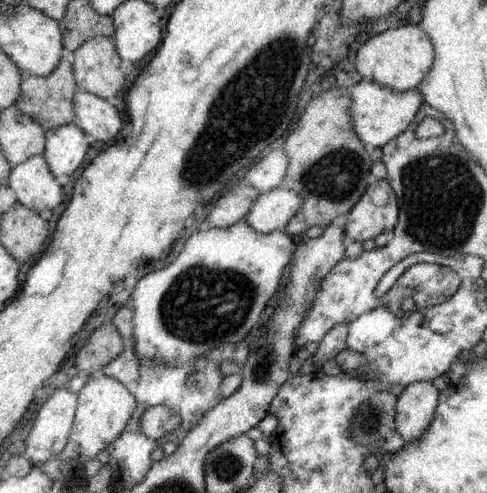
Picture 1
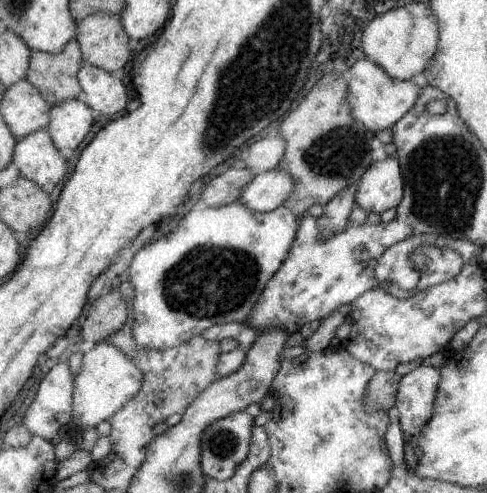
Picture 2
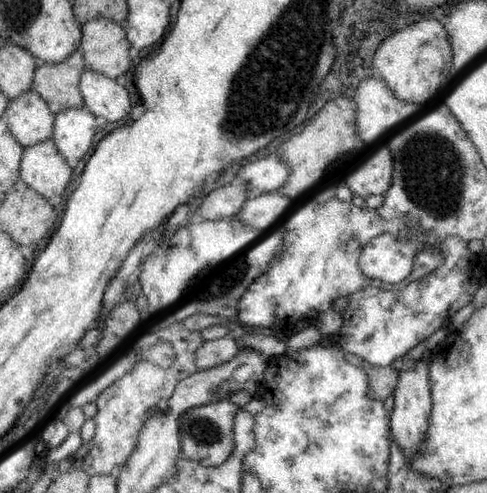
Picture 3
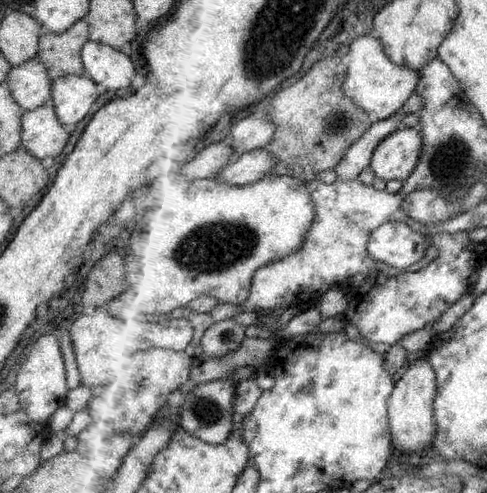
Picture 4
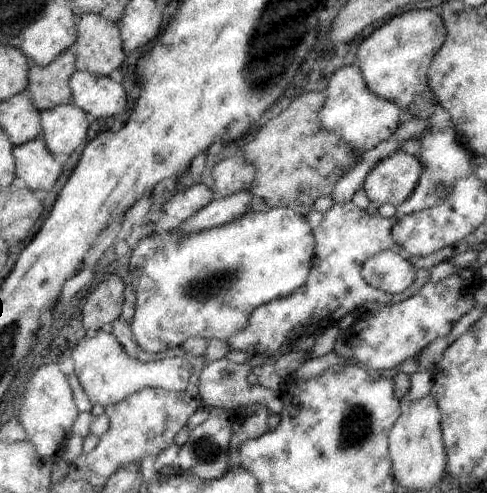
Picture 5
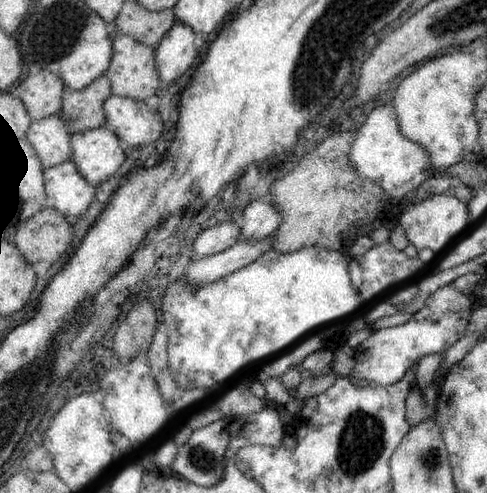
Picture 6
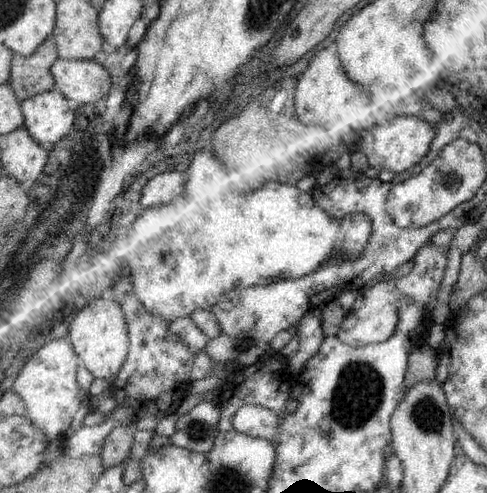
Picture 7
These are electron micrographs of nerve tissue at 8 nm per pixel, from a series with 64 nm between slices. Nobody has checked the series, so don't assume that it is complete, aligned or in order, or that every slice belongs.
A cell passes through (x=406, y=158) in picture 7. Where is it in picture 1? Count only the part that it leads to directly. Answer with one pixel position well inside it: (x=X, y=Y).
(x=377, y=213)

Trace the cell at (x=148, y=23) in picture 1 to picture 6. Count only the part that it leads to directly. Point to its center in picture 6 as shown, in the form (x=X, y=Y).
(x=178, y=52)

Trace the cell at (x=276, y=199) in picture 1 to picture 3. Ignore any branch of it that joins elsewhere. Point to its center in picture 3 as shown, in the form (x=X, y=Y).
(x=269, y=211)

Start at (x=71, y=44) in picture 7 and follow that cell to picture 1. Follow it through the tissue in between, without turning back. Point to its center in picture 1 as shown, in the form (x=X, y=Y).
(x=98, y=65)

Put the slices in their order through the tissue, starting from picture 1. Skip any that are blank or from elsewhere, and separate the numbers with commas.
1, 2, 3, 4, 5, 6, 7

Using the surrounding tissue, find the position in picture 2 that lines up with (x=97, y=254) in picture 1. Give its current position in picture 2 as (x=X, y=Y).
(x=103, y=227)

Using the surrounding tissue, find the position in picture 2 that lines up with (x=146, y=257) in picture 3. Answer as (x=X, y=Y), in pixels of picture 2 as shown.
(x=136, y=245)

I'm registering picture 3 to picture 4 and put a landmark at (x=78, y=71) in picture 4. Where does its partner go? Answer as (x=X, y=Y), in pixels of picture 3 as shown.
(x=75, y=106)

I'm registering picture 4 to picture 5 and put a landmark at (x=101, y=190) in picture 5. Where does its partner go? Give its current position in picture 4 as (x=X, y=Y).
(x=106, y=163)

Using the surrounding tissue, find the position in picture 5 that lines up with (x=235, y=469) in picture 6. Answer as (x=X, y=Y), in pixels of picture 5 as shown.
(x=232, y=459)

